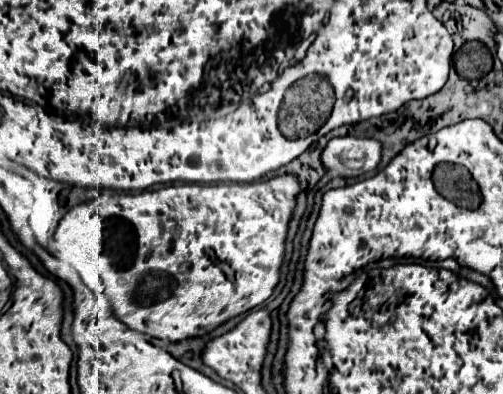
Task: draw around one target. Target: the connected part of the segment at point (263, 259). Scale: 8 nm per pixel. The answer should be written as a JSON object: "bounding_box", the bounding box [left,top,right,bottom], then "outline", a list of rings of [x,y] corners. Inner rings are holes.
{"bounding_box":[29,174,301,342],"outline":[[[281,174],[249,184],[173,184],[159,190],[101,196],[73,206],[61,222],[57,222],[57,232],[51,232],[51,226],[47,226],[47,216],[51,222],[55,212],[37,212],[37,208],[43,206],[37,206],[41,202],[33,198],[29,226],[39,246],[78,271],[95,298],[97,310],[109,310],[136,332],[181,342],[213,332],[227,320],[263,304],[273,294],[285,258],[289,222],[301,190],[295,174]],[[183,264],[189,264],[187,272],[179,270]]]}

